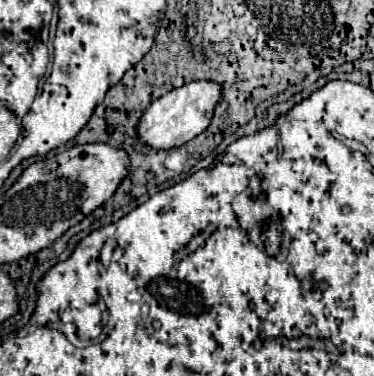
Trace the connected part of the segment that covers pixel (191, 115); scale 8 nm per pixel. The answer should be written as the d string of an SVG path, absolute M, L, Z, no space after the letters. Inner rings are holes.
M191 81L179 89L173 89L167 95L155 99L145 109L145 113L141 115L141 123L137 123L137 137L141 139L141 143L153 149L181 147L207 129L219 99L221 87L213 81Z

